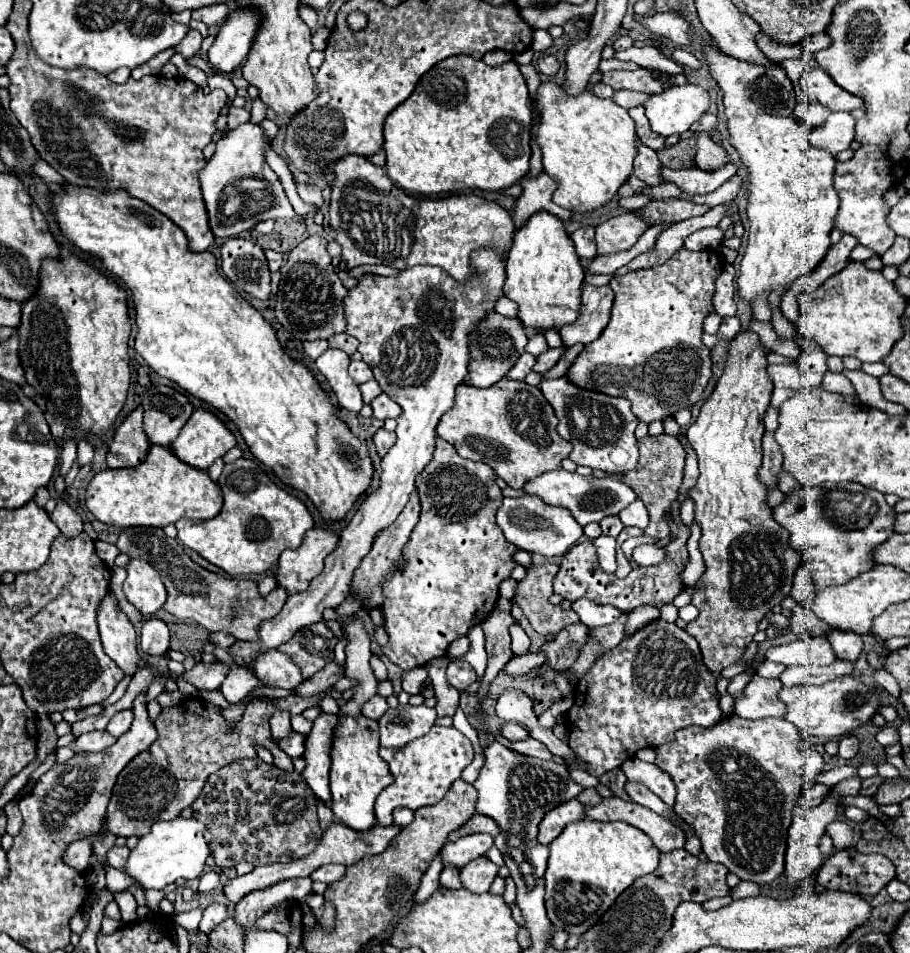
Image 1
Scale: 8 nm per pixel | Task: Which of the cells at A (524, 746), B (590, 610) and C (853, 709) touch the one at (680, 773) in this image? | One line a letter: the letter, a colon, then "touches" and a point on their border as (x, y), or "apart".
A: apart
B: apart
C: touches (796, 728)

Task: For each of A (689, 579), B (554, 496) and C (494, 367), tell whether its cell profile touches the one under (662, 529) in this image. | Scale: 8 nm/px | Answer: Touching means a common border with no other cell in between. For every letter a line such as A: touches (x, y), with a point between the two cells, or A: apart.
A: apart
B: touches (630, 488)
C: apart

